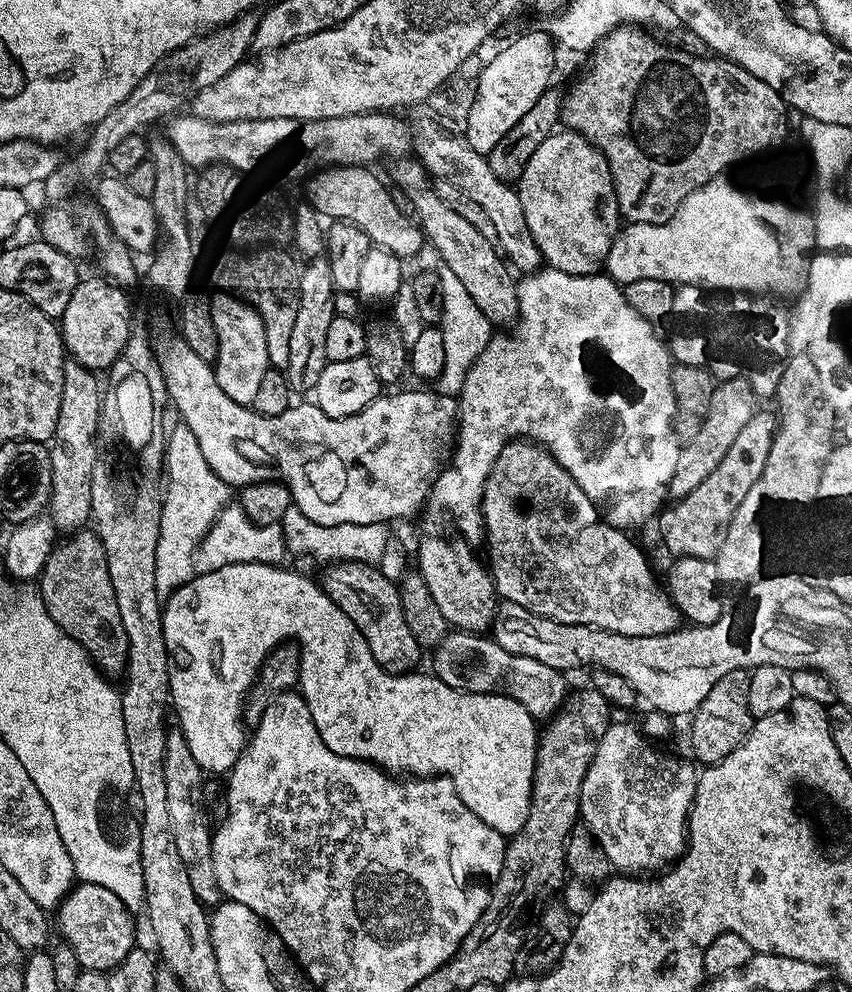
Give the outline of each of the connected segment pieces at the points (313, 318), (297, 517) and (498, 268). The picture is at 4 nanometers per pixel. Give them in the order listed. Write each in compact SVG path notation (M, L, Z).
M309 259L299 273L300 297L298 315L294 318L294 331L290 337L290 362L286 369L288 387L293 393L311 393L322 378L322 370L329 364L326 358L326 333L330 322L336 317L332 275L327 259Z
M291 506L280 520L280 528L285 536L287 551L293 556L309 556L312 560L323 562L358 562L359 564L379 565L382 550L386 550L390 539L388 524L339 524L338 526L322 526L318 522L310 522L302 510Z
M400 158L395 161L392 168L391 183L399 191L414 202L416 211L415 219L420 225L420 231L424 234L424 239L434 251L440 255L439 263L445 268L454 270L454 275L462 281L462 286L470 293L470 298L474 298L474 303L478 305L478 310L486 314L486 318L494 325L511 325L520 315L518 310L518 294L516 293L517 281L510 271L509 265L502 259L497 245L478 234L458 210L454 210L450 205L438 198L433 177L428 175L423 164L415 158Z

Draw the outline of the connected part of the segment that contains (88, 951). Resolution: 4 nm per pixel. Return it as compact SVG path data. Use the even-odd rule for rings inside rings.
M77 883L54 912L54 924L60 927L63 943L74 950L81 969L107 973L122 962L132 948L137 947L133 913L106 886Z

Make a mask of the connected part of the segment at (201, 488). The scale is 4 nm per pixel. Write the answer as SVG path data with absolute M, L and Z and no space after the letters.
M182 422L177 423L173 432L171 429L167 433L164 467L166 487L162 492L154 582L161 594L171 594L197 575L196 548L211 529L221 510L229 505L230 485L222 482L222 478L218 478L214 470L210 470L206 458L202 458L202 450L198 450L198 438L194 438L194 434L190 434L190 430Z

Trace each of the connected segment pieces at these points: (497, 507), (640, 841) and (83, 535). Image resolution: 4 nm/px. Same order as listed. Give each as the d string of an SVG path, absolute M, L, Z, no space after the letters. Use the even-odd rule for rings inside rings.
M517 438L511 440L504 447L502 454L496 459L496 464L492 467L491 474L488 476L480 510L484 517L482 536L485 541L488 539L488 556L492 559L492 564L490 563L492 581L496 584L496 595L501 601L517 604L542 618L550 618L554 622L588 624L591 628L601 628L627 636L662 636L681 627L680 611L672 603L672 598L662 587L661 581L660 584L656 581L656 576L652 573L647 558L644 557L643 552L636 545L632 544L628 538L629 533L605 522L600 509L592 503L590 498L586 498L582 486L578 486L578 482L574 482L574 478L570 478L570 474L566 474L566 470L562 470L560 463L542 445L527 438Z
M609 723L582 782L582 824L592 831L613 869L621 868L624 874L632 874L628 872L635 868L663 869L668 856L679 857L686 847L688 812L698 776L652 744L637 725Z
M95 531L74 532L57 543L46 566L40 571L38 591L44 599L50 618L58 622L60 629L70 634L70 638L74 638L78 646L88 651L88 657L105 676L119 677L128 664L128 639L126 630L122 630L122 614L118 614L118 598L114 598L114 586L110 582L110 570L106 566L106 550Z

